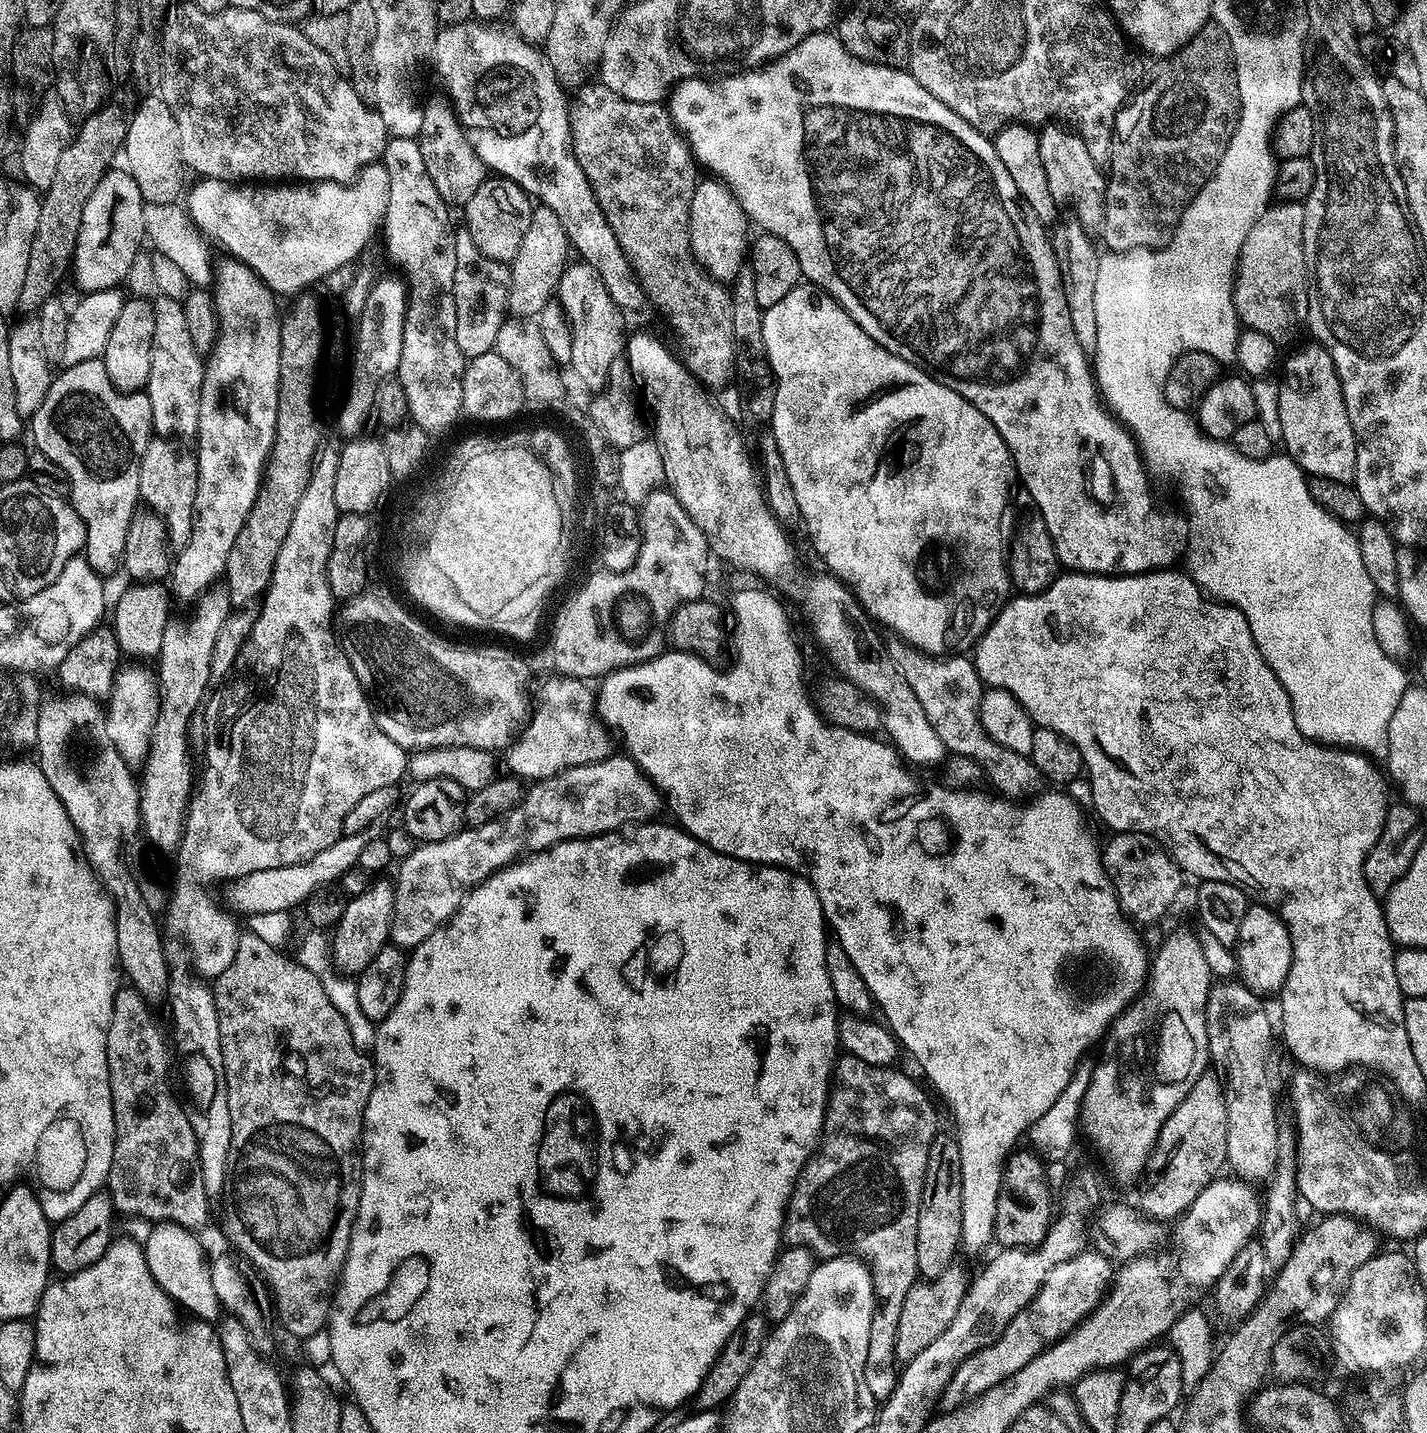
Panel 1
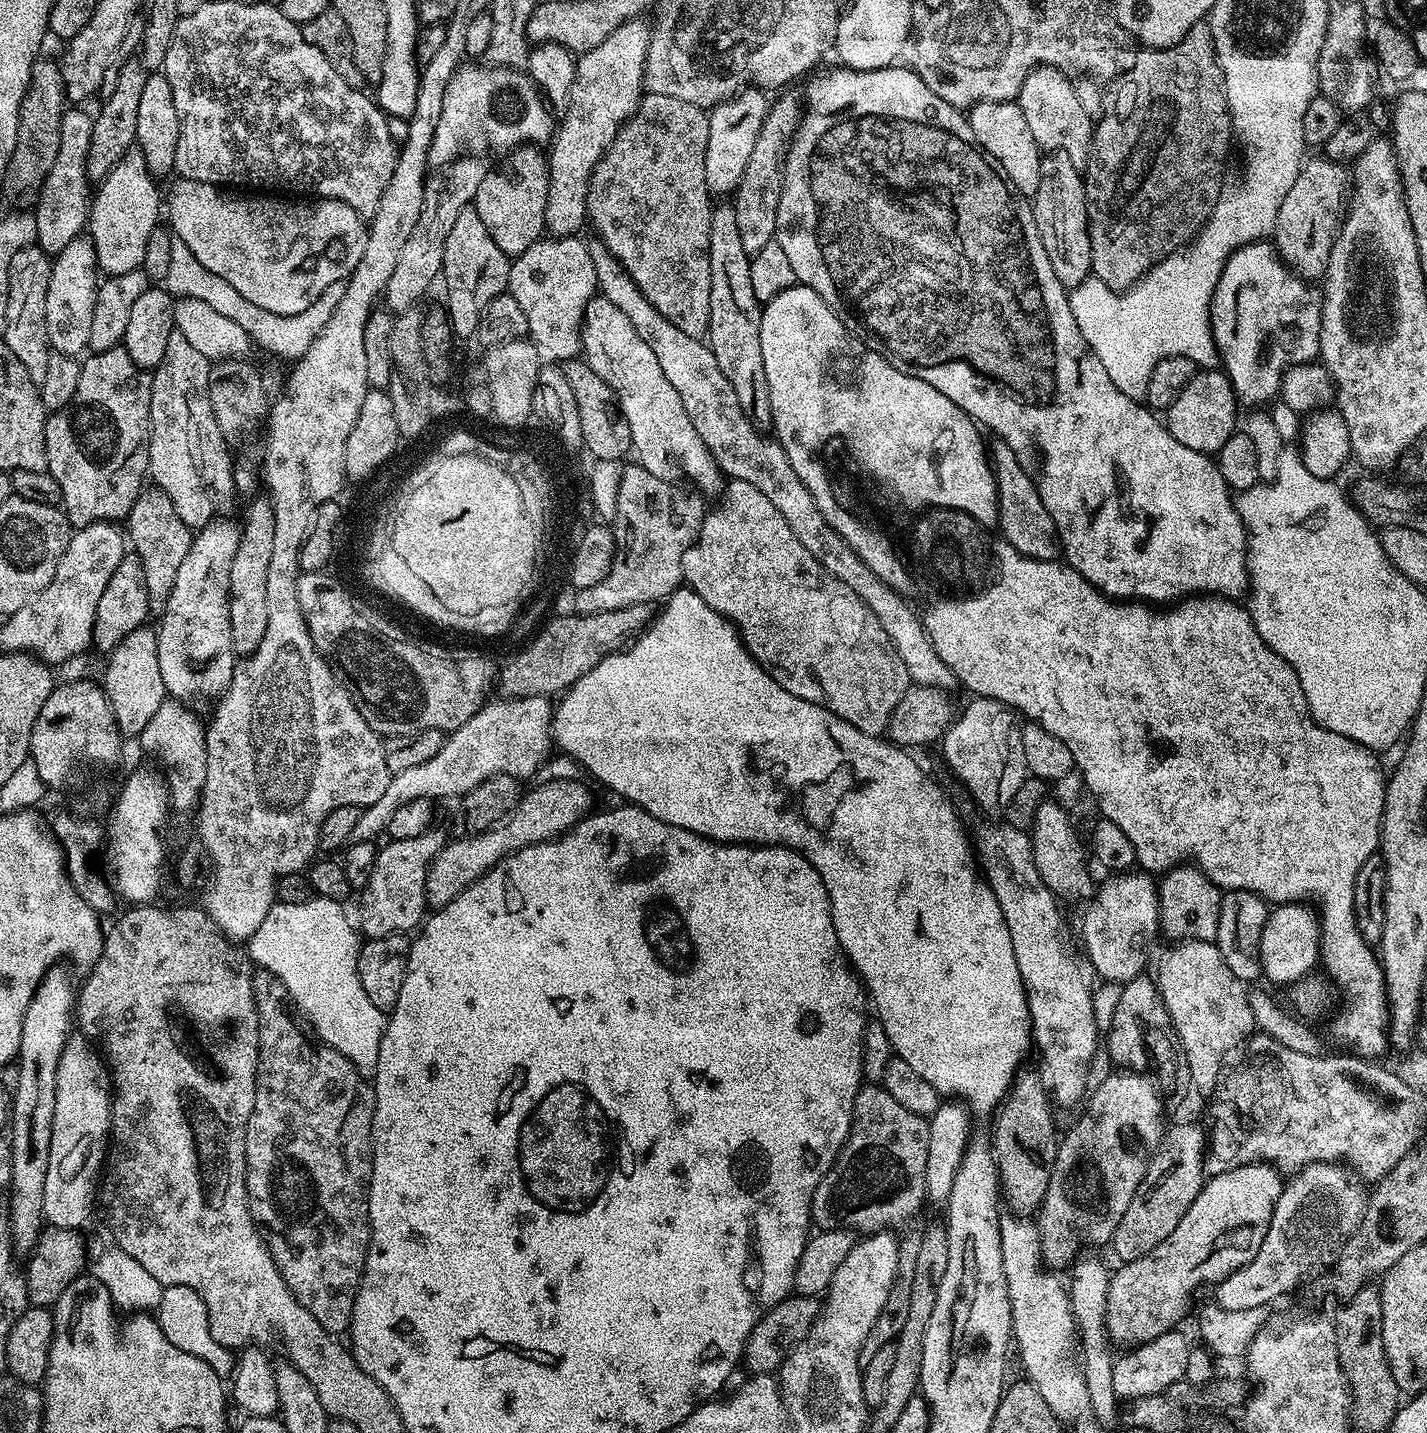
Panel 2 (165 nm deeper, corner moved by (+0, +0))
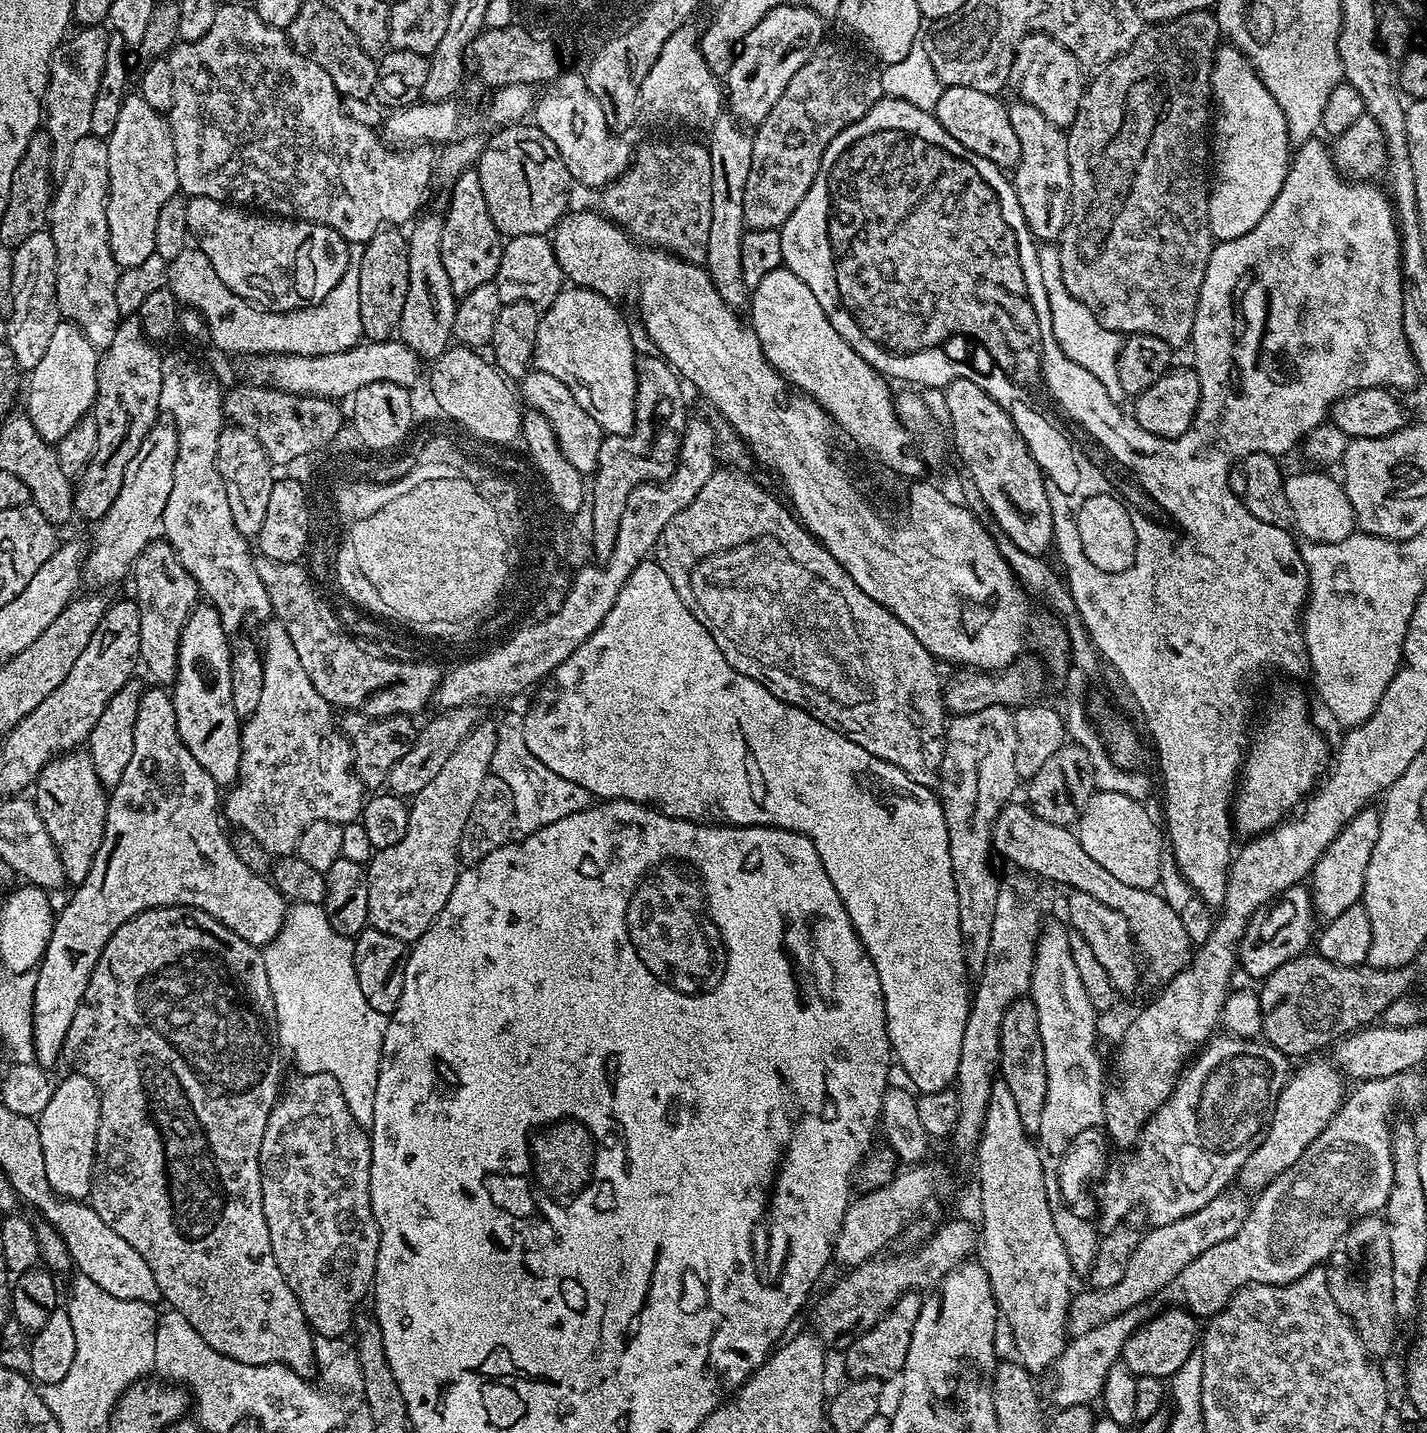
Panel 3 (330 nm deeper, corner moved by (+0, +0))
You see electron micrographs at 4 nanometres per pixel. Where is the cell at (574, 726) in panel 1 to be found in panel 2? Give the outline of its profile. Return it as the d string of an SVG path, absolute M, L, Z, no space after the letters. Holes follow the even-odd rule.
M518 696L497 701L497 704L485 703L474 718L470 718L470 722L447 733L442 750L438 750L430 762L393 772L386 786L386 794L361 811L358 823L351 831L351 841L375 841L376 836L383 837L391 816L400 807L406 806L406 802L414 802L414 798L426 798L433 802L439 801L439 796L463 798L467 792L474 790L474 786L486 782L486 778L515 776L524 782L527 776L535 777L554 752L553 701L547 696Z

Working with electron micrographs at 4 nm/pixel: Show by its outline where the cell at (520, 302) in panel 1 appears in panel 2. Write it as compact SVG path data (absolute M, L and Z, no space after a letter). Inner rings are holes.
M640 18L627 20L625 24L618 26L618 30L614 30L614 34L610 34L604 41L598 42L598 46L594 46L594 50L579 53L574 82L570 86L568 102L563 109L563 112L565 111L564 121L561 124L559 121L558 131L551 141L551 144L553 143L552 153L548 156L548 172L546 171L548 197L546 198L544 226L549 237L577 235L581 231L579 228L586 224L590 178L594 174L598 162L604 156L604 151L614 142L614 138L620 133L624 123L636 113L636 108L640 104L644 88L646 54L652 37L652 28L644 25L644 22Z

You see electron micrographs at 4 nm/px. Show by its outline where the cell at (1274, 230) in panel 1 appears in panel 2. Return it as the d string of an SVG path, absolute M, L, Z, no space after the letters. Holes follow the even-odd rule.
M1332 158L1323 159L1309 159L1301 167L1298 178L1294 178L1294 186L1290 186L1290 194L1282 198L1282 206L1278 210L1274 225L1274 247L1280 259L1297 276L1309 282L1319 281L1323 277L1324 267L1328 265L1332 242L1342 223L1340 199L1343 196L1345 199L1346 185L1350 180L1343 163Z

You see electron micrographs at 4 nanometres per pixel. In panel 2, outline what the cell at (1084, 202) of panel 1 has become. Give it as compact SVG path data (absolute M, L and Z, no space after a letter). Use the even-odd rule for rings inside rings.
M1041 64L1040 67L1028 71L1027 78L1022 82L1018 103L1022 114L1026 114L1030 134L1034 134L1034 142L1038 142L1040 149L1084 150L1091 145L1093 117L1088 116L1082 102L1078 102L1078 94L1072 83L1054 66Z

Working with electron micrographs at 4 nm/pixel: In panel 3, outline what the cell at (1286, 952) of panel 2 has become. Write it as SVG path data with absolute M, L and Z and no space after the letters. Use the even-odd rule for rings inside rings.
M1366 806L1350 822L1344 824L1344 828L1326 846L1322 858L1312 868L1310 873L1310 891L1315 907L1324 915L1325 921L1338 918L1342 910L1361 903L1364 895L1364 883L1366 882L1366 866L1370 866L1370 854L1374 854L1374 846L1378 842L1378 830L1380 829L1380 813L1372 806Z

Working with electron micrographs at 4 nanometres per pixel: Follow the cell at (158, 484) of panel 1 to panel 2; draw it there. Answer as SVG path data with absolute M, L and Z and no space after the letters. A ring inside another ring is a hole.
M148 486L141 491L139 498L126 517L126 536L130 541L131 551L140 559L142 574L146 578L148 603L153 609L163 609L170 598L170 590L174 590L174 578L178 578L178 568L190 554L190 546L194 535L178 518L178 510L174 510L174 502L166 498L161 488Z

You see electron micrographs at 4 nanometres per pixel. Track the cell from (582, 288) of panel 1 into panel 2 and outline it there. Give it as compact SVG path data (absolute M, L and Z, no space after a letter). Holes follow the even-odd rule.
M579 235L544 238L530 246L522 255L511 261L507 293L511 295L526 316L527 335L538 350L541 361L567 362L581 355L580 329L584 326L584 311L593 296L597 295L594 262L587 243Z

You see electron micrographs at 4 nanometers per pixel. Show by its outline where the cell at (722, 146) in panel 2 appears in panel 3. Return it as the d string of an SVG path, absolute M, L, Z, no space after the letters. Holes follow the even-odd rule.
M789 4L774 6L774 10L770 10L766 18L762 18L762 22L758 22L758 26L754 26L754 30L750 30L750 34L746 34L746 38L740 41L738 51L732 58L732 65L728 67L726 73L726 79L728 79L728 84L726 80L726 104L727 107L728 104L732 107L729 108L731 115L735 116L741 125L759 126L766 118L766 114L774 110L774 102L782 98L782 90L790 86L790 78L794 78L794 74L802 70L804 63L815 54L825 39L824 24L826 24L825 17L806 6Z

